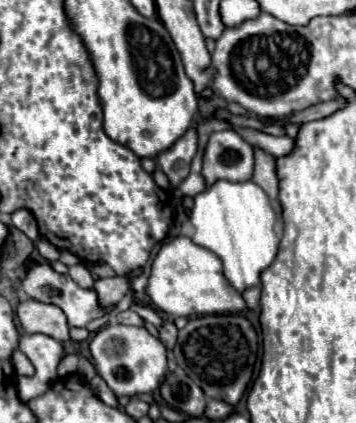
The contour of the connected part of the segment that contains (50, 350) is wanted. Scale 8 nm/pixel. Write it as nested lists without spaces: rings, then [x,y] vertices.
[[[25,334],[19,338],[19,350],[23,350],[33,362],[37,370],[35,378],[45,378],[45,390],[49,390],[49,386],[57,380],[57,366],[65,354],[63,344],[43,334]]]

